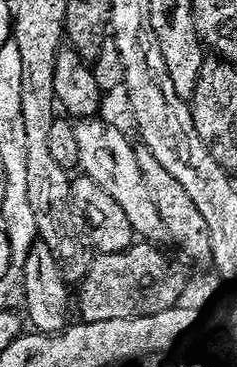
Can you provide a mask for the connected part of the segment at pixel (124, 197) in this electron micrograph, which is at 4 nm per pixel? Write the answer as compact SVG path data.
M88 117L74 124L77 137L77 153L79 154L78 170L89 176L129 217L129 225L135 230L136 236L147 241L159 241L165 232L161 213L157 213L157 205L153 205L153 197L149 197L149 189L141 177L141 169L137 169L135 147L111 123L106 123L100 117Z

